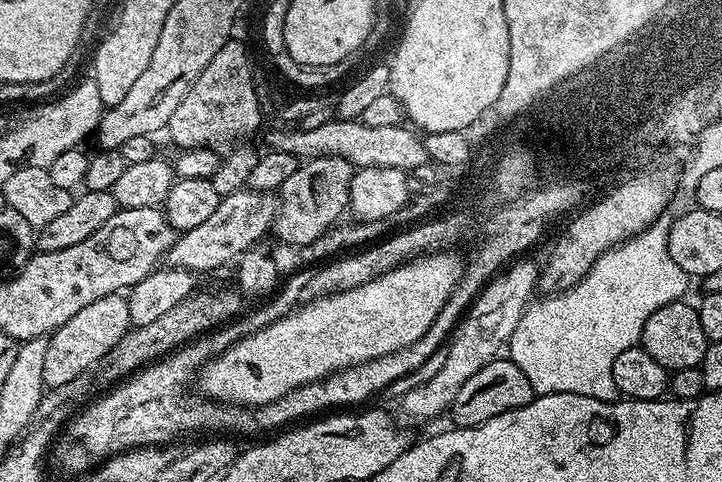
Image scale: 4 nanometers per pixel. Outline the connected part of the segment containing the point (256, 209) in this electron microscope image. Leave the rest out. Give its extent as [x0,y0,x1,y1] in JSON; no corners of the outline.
[166,187,278,274]

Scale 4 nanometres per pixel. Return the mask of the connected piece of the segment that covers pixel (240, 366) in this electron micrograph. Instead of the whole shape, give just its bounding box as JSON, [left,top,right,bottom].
[198,250,464,410]

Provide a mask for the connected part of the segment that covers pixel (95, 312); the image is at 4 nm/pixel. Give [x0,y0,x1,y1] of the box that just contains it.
[42,295,130,389]

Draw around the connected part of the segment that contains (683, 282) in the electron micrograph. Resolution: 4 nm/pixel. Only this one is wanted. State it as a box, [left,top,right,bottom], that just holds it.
[506,218,690,402]

